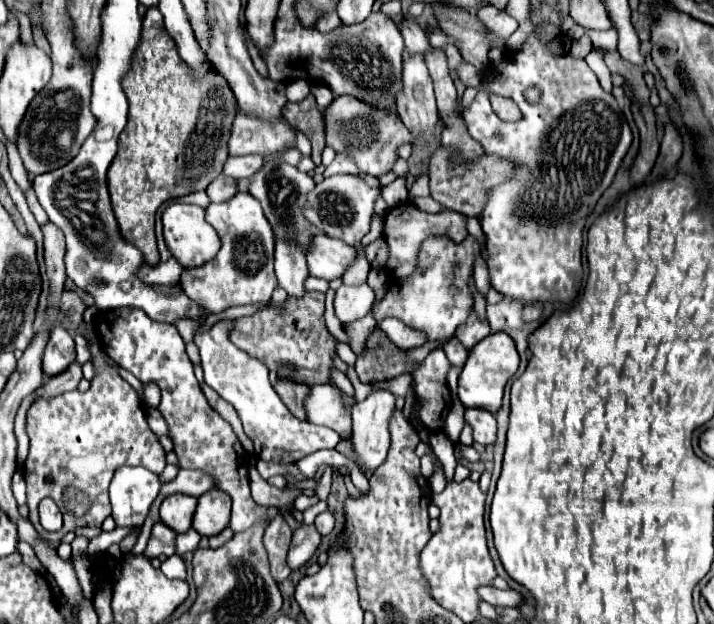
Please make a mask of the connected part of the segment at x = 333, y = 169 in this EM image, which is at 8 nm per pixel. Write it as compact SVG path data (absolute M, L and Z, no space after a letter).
M338 153L336 159L326 167L324 175L336 175L336 173L352 173L352 175L366 175L364 171L358 169L358 165L354 163L350 153Z

